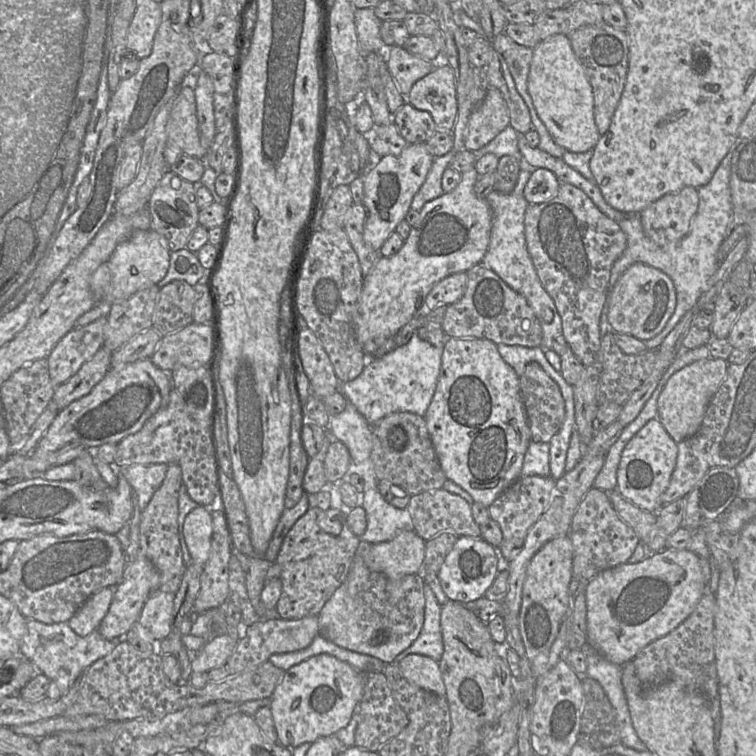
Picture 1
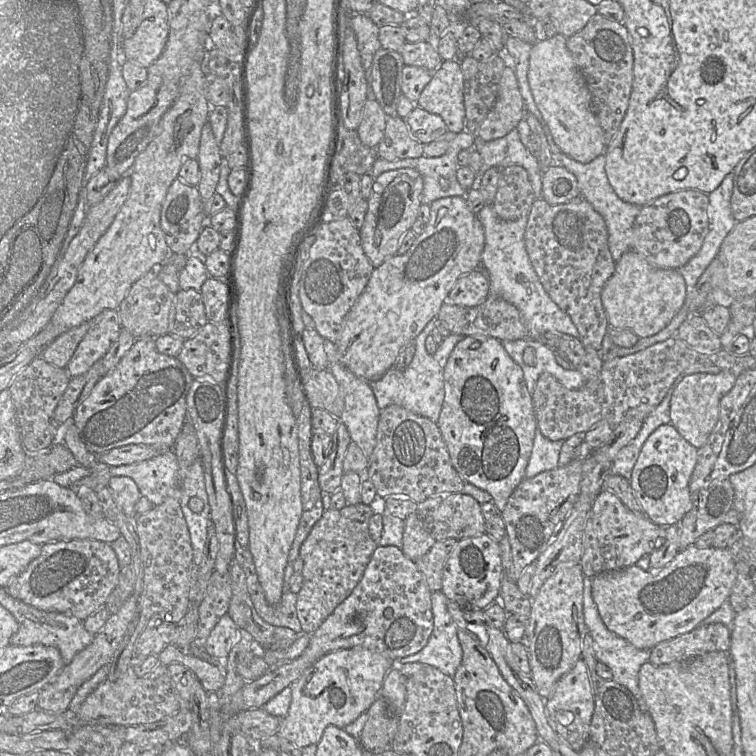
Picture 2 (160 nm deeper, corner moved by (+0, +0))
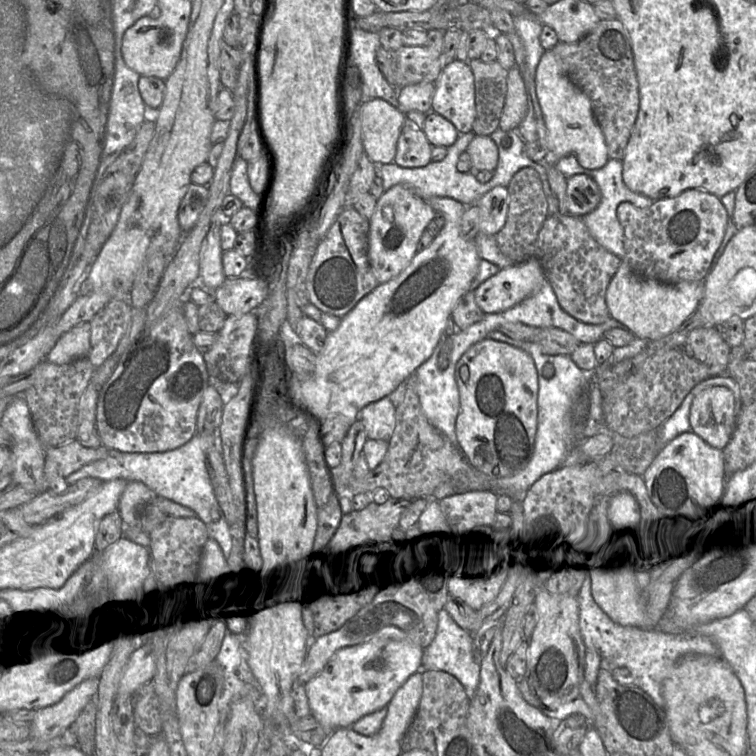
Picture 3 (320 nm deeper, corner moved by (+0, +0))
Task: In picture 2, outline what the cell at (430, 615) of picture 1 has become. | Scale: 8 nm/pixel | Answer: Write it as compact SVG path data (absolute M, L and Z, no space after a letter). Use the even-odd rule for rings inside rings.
M442 590L431 592L433 631L427 644L419 652L394 661L402 664L420 662L454 676L461 664L463 650L456 623L447 608L448 600Z

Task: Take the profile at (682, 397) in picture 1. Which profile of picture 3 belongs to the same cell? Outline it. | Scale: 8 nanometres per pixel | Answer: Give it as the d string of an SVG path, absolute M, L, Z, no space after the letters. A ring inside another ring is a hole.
M715 386L706 388L692 401L691 432L713 448L723 450L736 428L737 416L737 403L730 390Z

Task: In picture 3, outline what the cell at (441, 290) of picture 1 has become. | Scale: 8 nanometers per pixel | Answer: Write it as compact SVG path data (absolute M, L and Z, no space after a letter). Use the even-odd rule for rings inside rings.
M530 258L501 269L476 286L475 301L484 313L504 312L537 292L545 280L539 259Z

